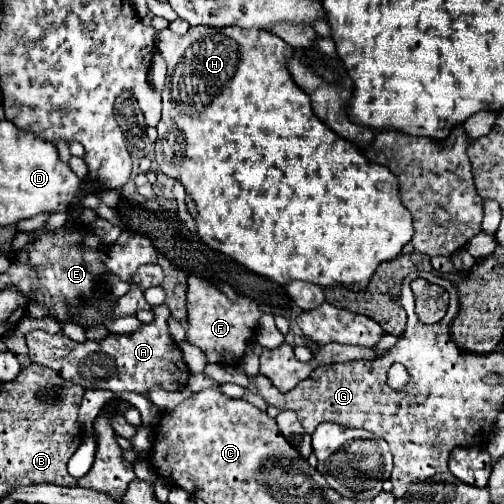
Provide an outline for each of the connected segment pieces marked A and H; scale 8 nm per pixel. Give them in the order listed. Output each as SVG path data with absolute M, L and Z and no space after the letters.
M166 304L160 306L152 306L152 314L154 314L154 322L150 324L142 324L136 332L128 334L128 336L112 336L108 334L102 340L86 340L86 342L74 342L68 336L60 334L46 334L44 330L32 330L26 334L26 342L28 342L28 356L34 364L40 366L48 366L50 370L54 370L56 374L60 374L64 380L76 382L84 388L104 388L104 390L112 390L116 394L120 392L138 392L144 394L152 388L152 386L162 386L166 390L178 390L184 386L188 374L188 366L182 360L182 352L178 348L178 344L172 340L170 332L168 332L168 324L166 320L170 318L170 310Z
M192 26L192 28L190 28L186 34L182 34L182 36L180 36L180 34L174 34L174 32L168 30L168 28L166 28L166 30L160 30L160 32L156 34L156 48L160 50L160 54L164 56L166 64L168 64L166 88L162 90L162 118L160 118L158 126L156 126L156 130L158 130L158 140L156 140L156 144L154 144L156 170L162 172L162 174L166 174L166 176L170 176L170 178L174 178L174 180L178 180L178 182L186 188L186 194L190 194L190 198L192 198L194 204L196 204L196 216L194 216L194 220L196 220L196 232L198 232L198 236L200 236L210 248L214 248L214 250L218 250L218 252L230 256L234 262L246 266L250 272L260 274L260 276L264 276L264 278L270 278L270 280L274 280L274 282L278 282L278 284L288 284L288 282L292 282L292 280L304 280L304 282L312 282L312 284L318 284L318 286L324 286L324 288L328 288L328 286L348 286L348 288L350 288L350 286L356 286L356 284L360 284L360 286L366 288L368 282L370 282L370 278L372 278L372 274L378 270L378 266L380 266L382 262L386 262L386 260L396 258L396 256L400 254L400 250L404 248L404 244L408 244L408 242L412 240L412 232L414 232L414 228L412 228L412 216L408 214L408 210L406 210L404 204L400 202L396 176L394 176L388 168L384 168L384 166L380 166L380 164L368 162L352 142L348 142L348 140L340 138L338 134L334 134L322 120L318 120L318 118L314 116L312 106L310 106L310 98L292 82L292 76L288 74L286 60L288 60L288 56L292 54L292 48L290 48L284 40L280 40L278 36L274 36L274 34L266 32L266 30L254 30L254 28L246 30L246 28L236 28L236 26L232 26L232 28L204 28L204 26Z

